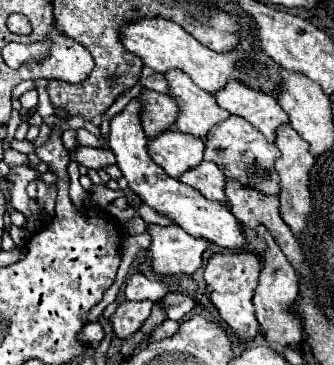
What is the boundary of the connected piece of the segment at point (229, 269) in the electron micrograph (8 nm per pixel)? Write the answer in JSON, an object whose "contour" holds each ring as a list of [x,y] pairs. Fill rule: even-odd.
{"contour":[[[218,253],[214,255],[206,269],[204,269],[204,281],[212,289],[212,303],[220,313],[220,319],[230,327],[230,331],[236,335],[240,343],[252,343],[254,337],[258,335],[260,327],[254,317],[254,307],[252,307],[252,297],[254,289],[258,285],[258,275],[260,275],[260,259],[252,253]]]}

